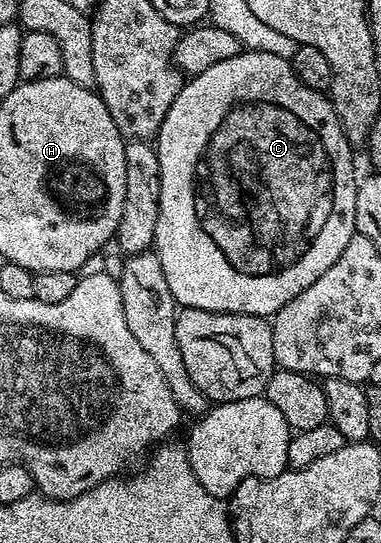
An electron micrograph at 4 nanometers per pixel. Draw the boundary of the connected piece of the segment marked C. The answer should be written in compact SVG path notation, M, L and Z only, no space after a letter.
M243 49L235 57L227 57L227 61L219 61L211 65L211 69L203 69L203 73L192 76L182 86L171 109L167 109L167 117L159 129L155 146L161 170L155 254L163 265L167 289L171 289L173 300L181 307L272 317L279 309L283 309L283 305L287 305L287 301L299 297L307 285L319 281L319 277L323 277L323 273L327 273L327 269L339 261L339 253L347 249L347 241L351 241L356 232L355 197L359 179L358 176L353 176L354 148L337 120L333 104L322 92L303 85L303 81L299 81L293 71L292 62L283 57L275 57L275 53Z

